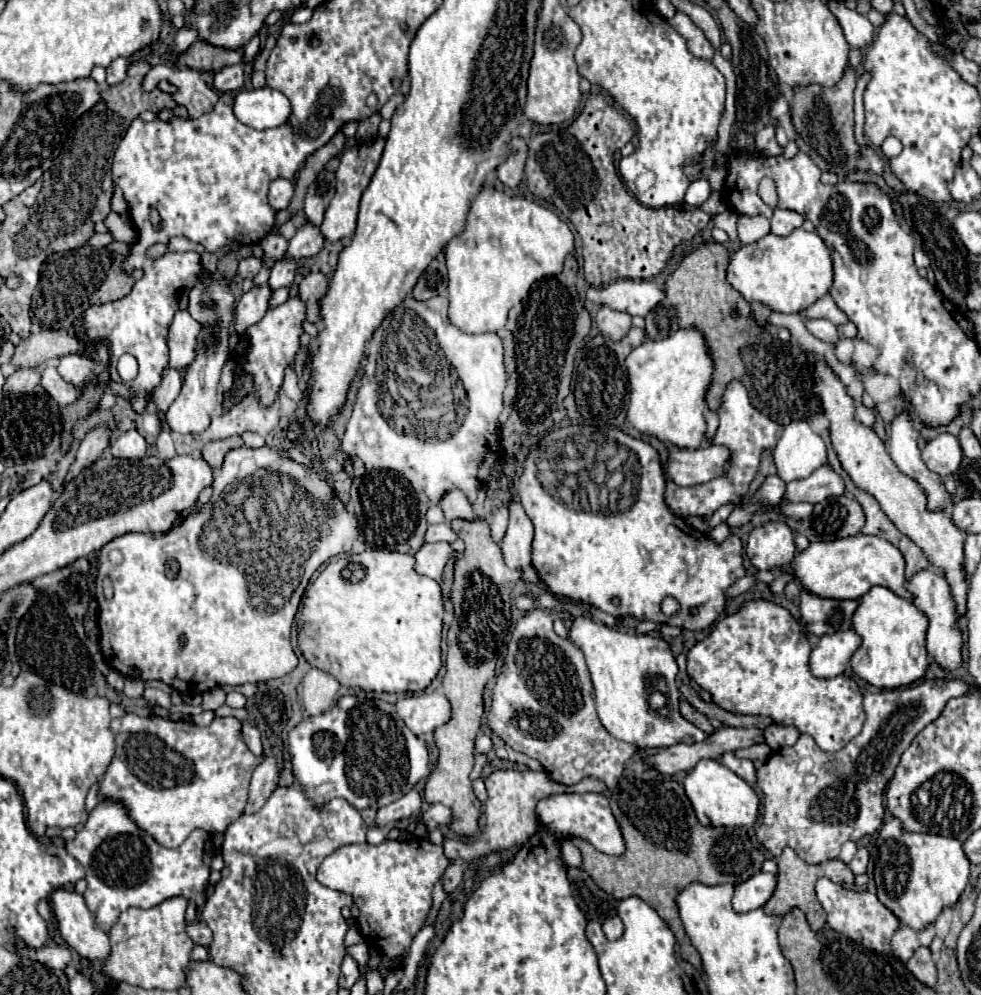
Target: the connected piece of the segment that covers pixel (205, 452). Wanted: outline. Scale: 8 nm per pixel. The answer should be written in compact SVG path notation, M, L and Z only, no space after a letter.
M240 436L236 438L224 438L224 440L216 440L216 442L208 442L204 448L202 448L202 458L210 464L210 468L220 468L222 466L222 460L226 456L228 450L232 448L240 448L244 442Z

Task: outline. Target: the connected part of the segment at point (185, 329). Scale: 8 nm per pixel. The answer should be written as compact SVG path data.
M178 312L174 316L174 322L172 322L170 334L168 334L172 368L182 370L194 362L200 332L202 332L200 322L196 322L188 312Z

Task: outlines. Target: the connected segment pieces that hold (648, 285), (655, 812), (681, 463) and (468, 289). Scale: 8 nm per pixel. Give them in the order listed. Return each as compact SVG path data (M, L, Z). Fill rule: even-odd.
M616 280L602 288L590 286L586 296L594 304L628 312L630 316L646 316L664 298L664 290L652 280Z
M636 756L628 762L622 780L610 794L612 814L622 830L626 850L620 856L606 856L594 850L590 844L574 842L582 852L582 868L592 876L592 880L616 900L638 896L650 904L668 928L674 932L680 946L680 956L694 968L700 968L700 956L690 944L682 920L678 916L678 906L674 902L676 894L692 882L714 884L740 884L760 872L764 862L764 852L752 846L746 828L724 828L724 826L702 826L684 794L680 782L674 776L660 774L654 768L644 766L644 758Z
M716 444L696 450L668 446L666 474L678 486L704 484L726 470L728 456L730 456L728 448Z
M484 186L472 202L468 222L462 234L450 240L446 246L446 266L448 266L448 296L450 310L448 318L454 326L470 334L498 332L508 318L508 310L528 296L532 282L544 276L556 276L562 270L566 254L574 252L574 236L564 220L558 218L550 208L526 200L524 196L508 196L502 190Z

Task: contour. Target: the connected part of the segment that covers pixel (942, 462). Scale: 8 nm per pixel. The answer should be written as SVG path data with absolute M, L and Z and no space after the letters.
M940 434L934 440L930 440L924 450L922 450L922 460L926 462L926 466L940 474L940 476L948 476L952 472L958 470L960 460L962 460L962 448L958 444L958 438L952 434Z

